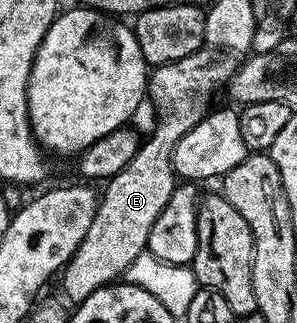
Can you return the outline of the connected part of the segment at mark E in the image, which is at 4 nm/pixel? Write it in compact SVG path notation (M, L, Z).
M201 48L182 60L174 60L170 64L155 67L149 73L146 98L149 103L152 101L156 105L156 108L154 107L155 125L147 137L141 141L138 152L134 152L134 160L130 160L130 164L126 164L122 172L107 179L105 186L108 187L105 188L104 194L102 190L102 197L97 201L94 220L90 220L90 228L86 228L86 236L82 244L78 244L74 256L62 271L64 294L72 301L72 304L85 302L96 290L102 289L103 286L111 286L117 280L123 279L127 275L130 264L134 264L134 260L138 260L138 256L147 251L150 228L154 228L154 220L158 220L162 208L166 208L166 200L170 200L170 196L178 185L178 179L172 167L174 148L178 140L182 140L182 136L186 136L186 132L190 132L190 128L194 128L194 124L198 124L205 114L209 113L208 101L219 90L221 92L227 87L237 67L237 59L224 50Z

